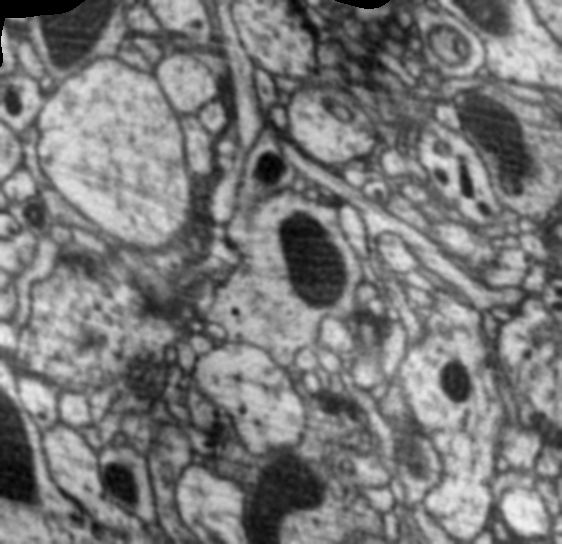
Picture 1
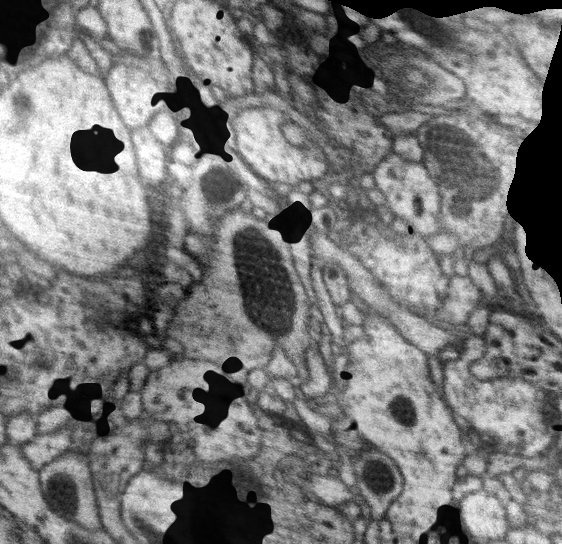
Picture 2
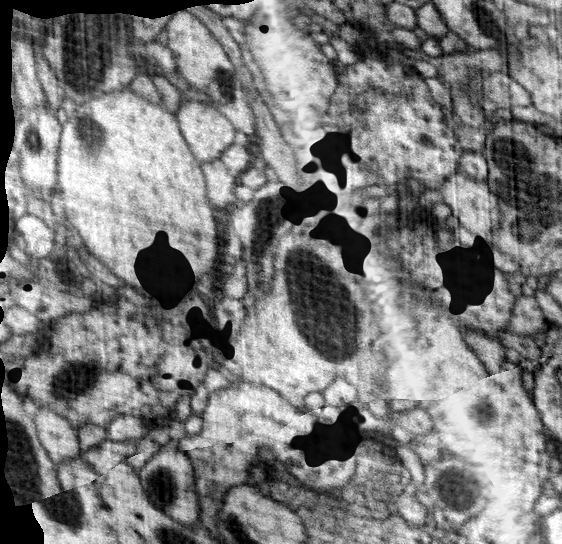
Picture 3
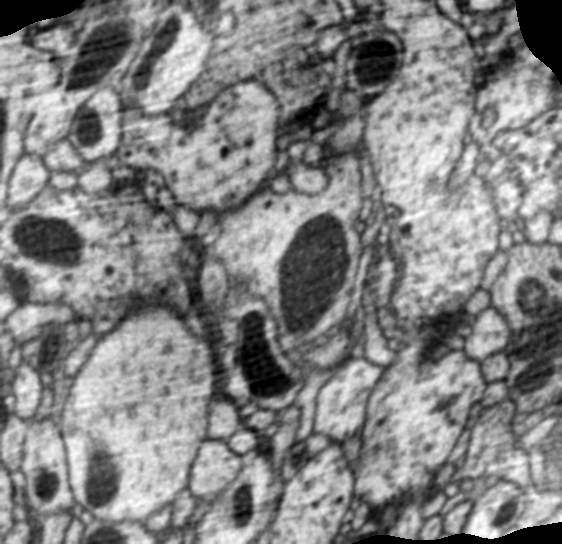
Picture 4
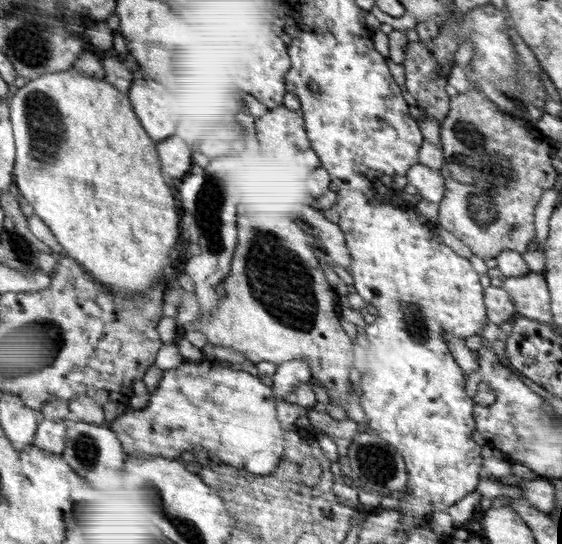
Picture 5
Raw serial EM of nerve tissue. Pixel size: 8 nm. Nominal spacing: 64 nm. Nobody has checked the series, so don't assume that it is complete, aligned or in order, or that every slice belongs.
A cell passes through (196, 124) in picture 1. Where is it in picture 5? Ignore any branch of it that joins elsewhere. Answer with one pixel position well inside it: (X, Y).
(176, 154)

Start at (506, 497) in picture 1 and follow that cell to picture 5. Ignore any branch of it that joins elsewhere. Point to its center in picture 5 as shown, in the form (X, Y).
(504, 530)

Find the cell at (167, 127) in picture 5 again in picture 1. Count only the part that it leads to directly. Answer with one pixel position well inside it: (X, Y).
(188, 85)

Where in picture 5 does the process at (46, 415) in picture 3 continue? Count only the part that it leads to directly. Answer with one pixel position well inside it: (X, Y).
(20, 422)

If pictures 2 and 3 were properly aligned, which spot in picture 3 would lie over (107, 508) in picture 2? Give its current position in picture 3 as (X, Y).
(208, 515)

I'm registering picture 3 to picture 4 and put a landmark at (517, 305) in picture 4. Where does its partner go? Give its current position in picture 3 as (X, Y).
(507, 226)

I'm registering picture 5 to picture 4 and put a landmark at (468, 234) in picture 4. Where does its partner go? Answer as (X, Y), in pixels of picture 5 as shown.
(442, 276)

